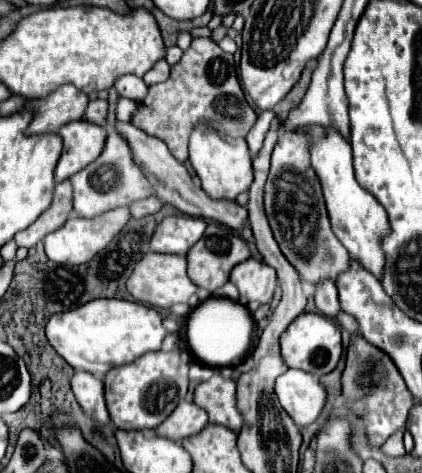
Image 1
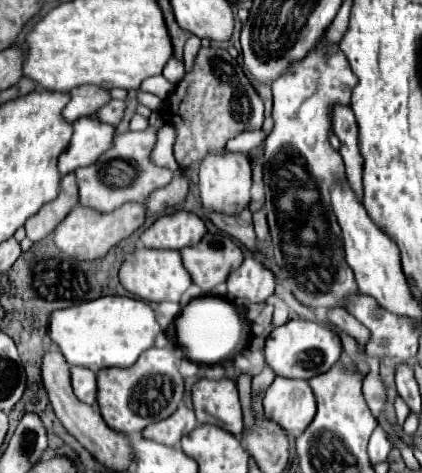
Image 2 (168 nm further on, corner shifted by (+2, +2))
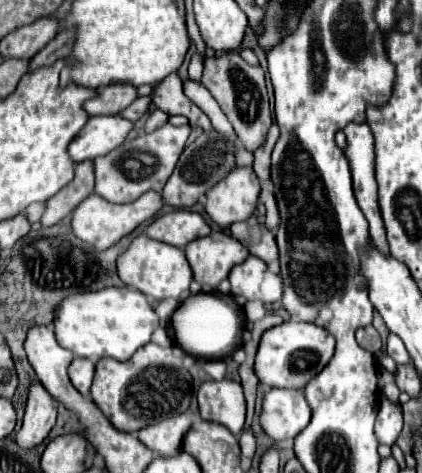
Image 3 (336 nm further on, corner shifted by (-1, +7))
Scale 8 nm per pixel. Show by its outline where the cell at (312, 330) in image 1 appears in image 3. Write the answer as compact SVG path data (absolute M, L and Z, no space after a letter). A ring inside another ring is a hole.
M286 320L262 334L254 372L270 388L304 388L334 356L334 336L326 328L310 322Z

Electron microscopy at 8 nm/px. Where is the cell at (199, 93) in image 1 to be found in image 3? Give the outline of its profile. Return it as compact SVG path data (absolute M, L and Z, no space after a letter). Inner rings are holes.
M238 52L216 54L216 56L204 60L202 84L212 92L214 100L220 104L222 112L234 126L244 148L254 152L258 146L262 146L266 140L266 132L272 124L272 114L268 108L268 92L266 92L262 68L250 66L246 60L240 58Z

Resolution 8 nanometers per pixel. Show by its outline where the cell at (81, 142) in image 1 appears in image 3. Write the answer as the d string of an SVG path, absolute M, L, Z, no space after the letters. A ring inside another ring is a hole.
M90 116L86 126L68 146L68 154L74 164L104 156L124 142L130 128L132 122L122 116Z

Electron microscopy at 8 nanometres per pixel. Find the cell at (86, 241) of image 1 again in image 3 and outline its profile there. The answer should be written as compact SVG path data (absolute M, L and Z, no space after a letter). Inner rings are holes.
M144 192L138 200L130 204L112 204L106 202L98 194L90 194L84 202L76 206L72 212L72 232L86 244L92 244L96 250L108 250L114 246L122 236L128 236L134 228L142 222L150 220L162 208L162 196L158 192Z

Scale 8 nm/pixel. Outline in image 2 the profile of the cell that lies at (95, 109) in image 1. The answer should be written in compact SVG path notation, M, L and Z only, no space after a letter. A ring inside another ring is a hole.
M109 101L103 109L99 109L97 117L103 121L103 123L109 123L113 127L117 127L123 119L123 113L125 113L125 101Z

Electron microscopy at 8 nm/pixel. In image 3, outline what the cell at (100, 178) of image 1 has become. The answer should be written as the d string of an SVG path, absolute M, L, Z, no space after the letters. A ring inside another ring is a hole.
M166 122L154 132L138 136L132 142L124 142L118 148L114 148L110 154L96 158L94 160L94 174L96 174L94 192L114 204L134 202L138 196L142 196L148 190L160 192L166 180L170 178L170 172L174 172L188 136L190 136L190 126L176 128Z

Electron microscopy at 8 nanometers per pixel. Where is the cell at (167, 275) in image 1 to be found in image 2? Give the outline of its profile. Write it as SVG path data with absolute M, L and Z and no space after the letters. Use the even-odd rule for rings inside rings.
M137 247L133 255L127 261L123 261L119 269L119 281L129 293L149 303L161 303L161 301L179 303L181 295L191 285L191 277L181 263L179 251L155 251L147 247Z

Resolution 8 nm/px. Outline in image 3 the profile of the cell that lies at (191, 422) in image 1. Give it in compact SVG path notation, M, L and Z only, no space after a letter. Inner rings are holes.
M182 414L142 428L138 432L138 438L144 446L158 452L160 456L174 456L178 454L182 438L188 430L190 430L190 416Z

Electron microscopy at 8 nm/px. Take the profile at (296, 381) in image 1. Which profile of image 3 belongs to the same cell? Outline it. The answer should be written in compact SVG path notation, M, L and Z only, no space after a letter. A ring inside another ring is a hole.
M272 388L266 396L264 396L264 404L262 404L262 428L266 430L266 434L270 438L274 438L276 442L284 442L284 440L294 440L294 436L298 436L298 432L302 432L308 422L310 422L312 410L306 404L306 396L302 388Z

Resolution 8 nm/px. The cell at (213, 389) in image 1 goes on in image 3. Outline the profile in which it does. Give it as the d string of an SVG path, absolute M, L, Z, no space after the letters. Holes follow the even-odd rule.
M208 380L198 388L200 416L226 426L234 436L244 428L246 400L242 384L234 380Z

